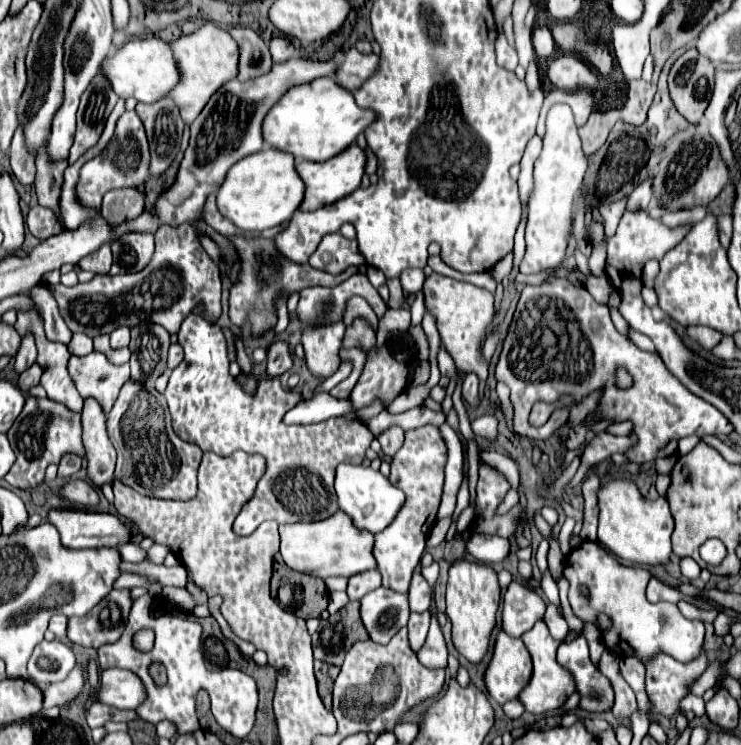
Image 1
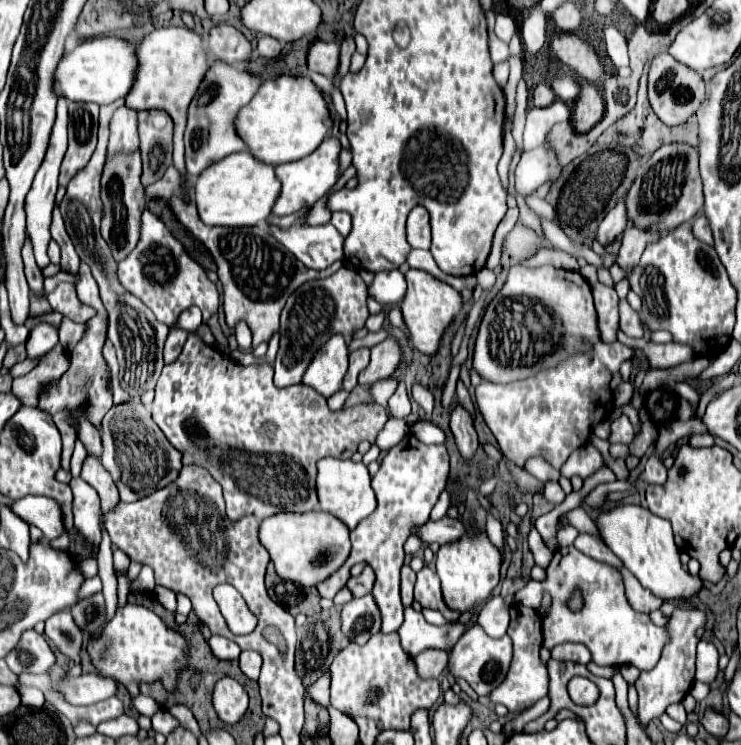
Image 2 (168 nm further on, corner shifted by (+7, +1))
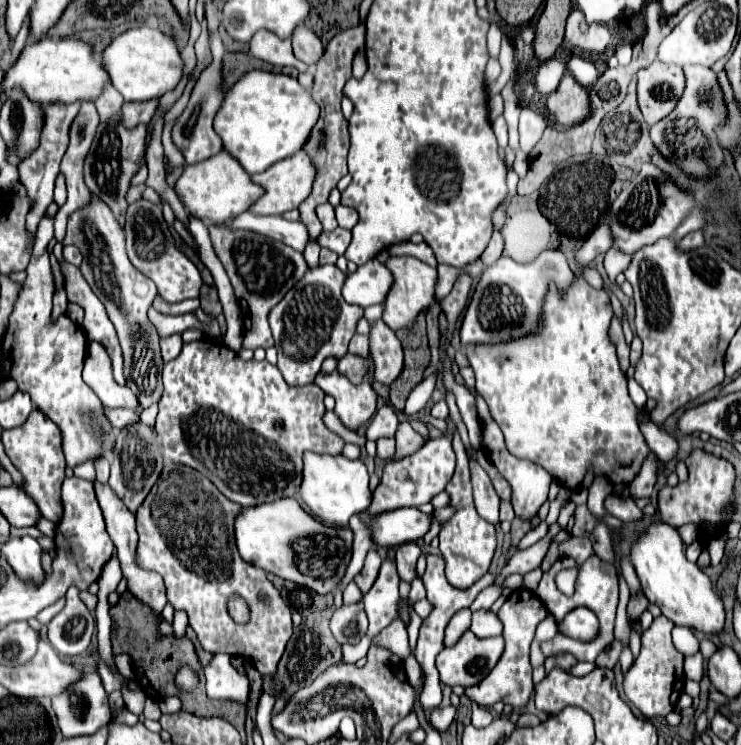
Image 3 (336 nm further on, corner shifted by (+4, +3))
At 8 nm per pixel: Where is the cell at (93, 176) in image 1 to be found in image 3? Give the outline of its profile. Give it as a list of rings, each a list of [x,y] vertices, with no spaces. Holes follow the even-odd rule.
[[[157,100],[147,102],[125,102],[121,108],[121,124],[125,128],[135,128],[139,124],[149,124],[153,118],[153,112],[157,108]]]

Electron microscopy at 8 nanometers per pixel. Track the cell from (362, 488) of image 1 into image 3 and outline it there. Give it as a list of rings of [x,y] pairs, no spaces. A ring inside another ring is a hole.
[[[305,452],[301,498],[305,508],[321,522],[329,526],[347,526],[349,518],[357,512],[363,512],[371,500],[367,466],[361,460],[349,460],[345,456]]]

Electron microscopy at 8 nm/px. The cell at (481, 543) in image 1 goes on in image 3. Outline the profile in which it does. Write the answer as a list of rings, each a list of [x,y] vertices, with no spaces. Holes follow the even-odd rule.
[[[399,508],[397,512],[385,512],[377,520],[369,520],[373,536],[381,546],[401,546],[421,540],[431,530],[431,514],[419,508]]]

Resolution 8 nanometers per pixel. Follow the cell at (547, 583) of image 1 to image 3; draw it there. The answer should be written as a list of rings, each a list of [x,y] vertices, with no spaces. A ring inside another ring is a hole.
[[[561,652],[561,654],[555,654],[555,656],[549,656],[545,658],[544,666],[547,672],[555,666],[563,668],[565,672],[571,672],[571,668],[577,664],[577,658],[573,654],[567,654],[567,652]]]

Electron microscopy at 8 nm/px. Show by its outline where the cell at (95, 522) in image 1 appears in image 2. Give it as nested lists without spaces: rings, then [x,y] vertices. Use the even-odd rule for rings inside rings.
[[[24,496],[10,504],[10,510],[24,522],[40,528],[46,540],[52,540],[64,532],[62,514],[54,500],[44,496]]]

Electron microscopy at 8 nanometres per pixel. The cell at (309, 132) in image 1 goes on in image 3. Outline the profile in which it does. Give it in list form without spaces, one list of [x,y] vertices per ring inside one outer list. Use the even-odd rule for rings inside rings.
[[[253,70],[227,90],[213,126],[221,136],[225,150],[229,150],[249,174],[257,174],[299,152],[307,144],[317,120],[319,104],[297,78]]]

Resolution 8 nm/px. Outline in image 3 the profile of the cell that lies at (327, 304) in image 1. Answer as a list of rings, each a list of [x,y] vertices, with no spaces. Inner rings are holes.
[[[337,266],[313,268],[285,294],[281,304],[273,308],[269,324],[279,354],[277,368],[289,384],[311,384],[321,364],[331,358],[333,352],[343,352],[343,336],[349,336],[349,320],[363,318],[363,308],[347,304],[341,296],[345,278],[347,274]]]

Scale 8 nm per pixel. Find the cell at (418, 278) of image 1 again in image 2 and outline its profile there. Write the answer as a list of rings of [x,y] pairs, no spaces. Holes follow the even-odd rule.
[[[398,270],[390,272],[378,272],[374,274],[374,280],[368,284],[368,296],[380,302],[382,306],[398,304],[406,294],[406,280],[404,274]]]

